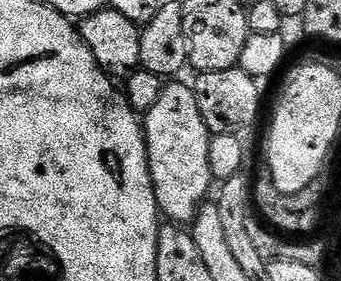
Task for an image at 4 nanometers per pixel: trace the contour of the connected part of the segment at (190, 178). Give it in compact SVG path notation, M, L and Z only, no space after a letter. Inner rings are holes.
M172 80L165 85L154 108L143 115L142 125L154 196L160 213L169 223L191 224L209 197L208 189L214 185L210 168L210 140L213 134L206 128L206 120L202 120L191 85L183 86L176 81L180 80Z

